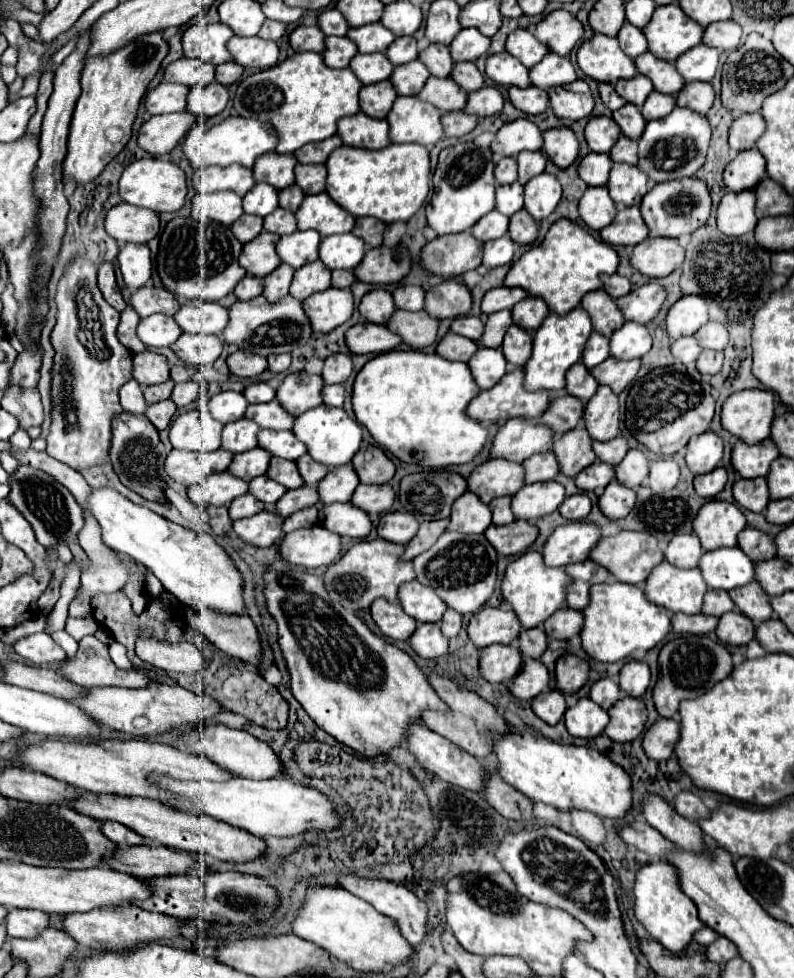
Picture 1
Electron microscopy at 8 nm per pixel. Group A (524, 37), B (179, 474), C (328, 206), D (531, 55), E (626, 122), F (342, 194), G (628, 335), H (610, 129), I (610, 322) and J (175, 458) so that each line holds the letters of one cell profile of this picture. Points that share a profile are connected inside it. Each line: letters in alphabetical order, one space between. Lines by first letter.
A D
B J
C
E
F
G
H
I

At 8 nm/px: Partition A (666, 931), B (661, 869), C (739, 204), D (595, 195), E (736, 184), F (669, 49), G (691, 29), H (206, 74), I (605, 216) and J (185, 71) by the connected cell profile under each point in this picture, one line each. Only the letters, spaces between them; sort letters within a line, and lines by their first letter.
A B
C
D I
E
F G
H J

